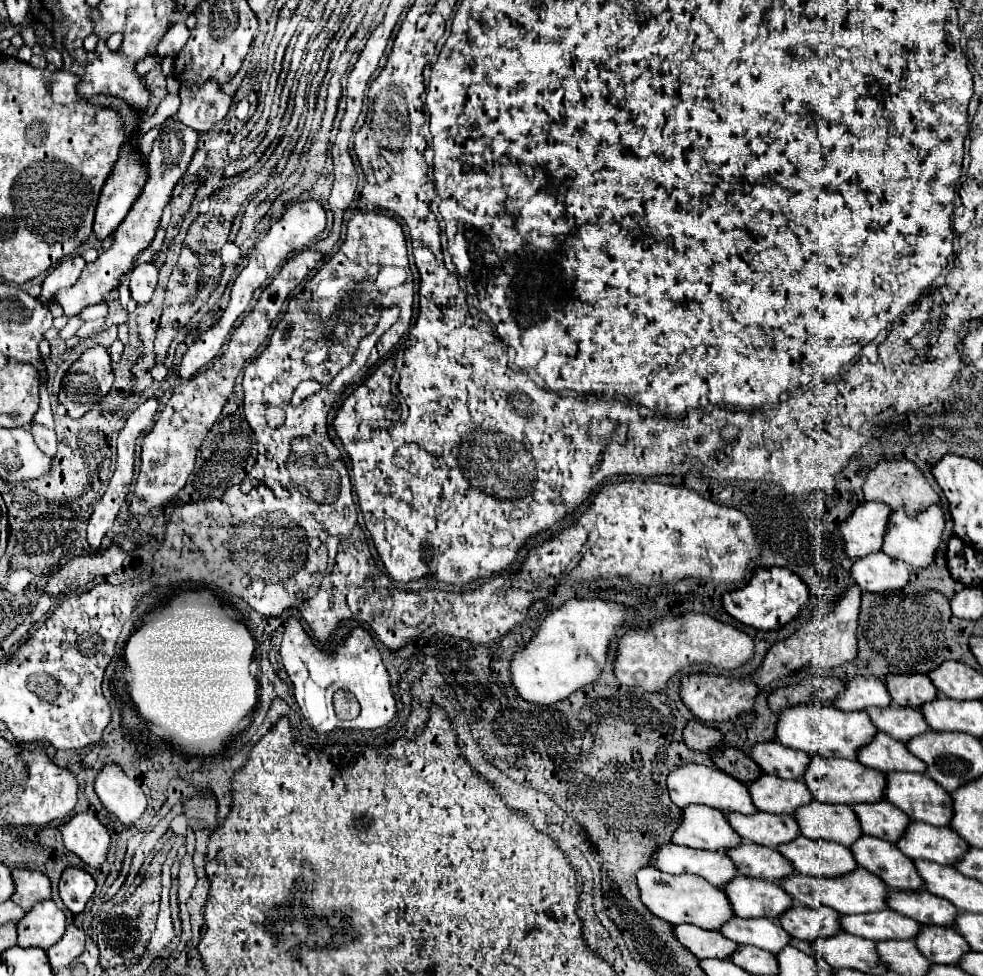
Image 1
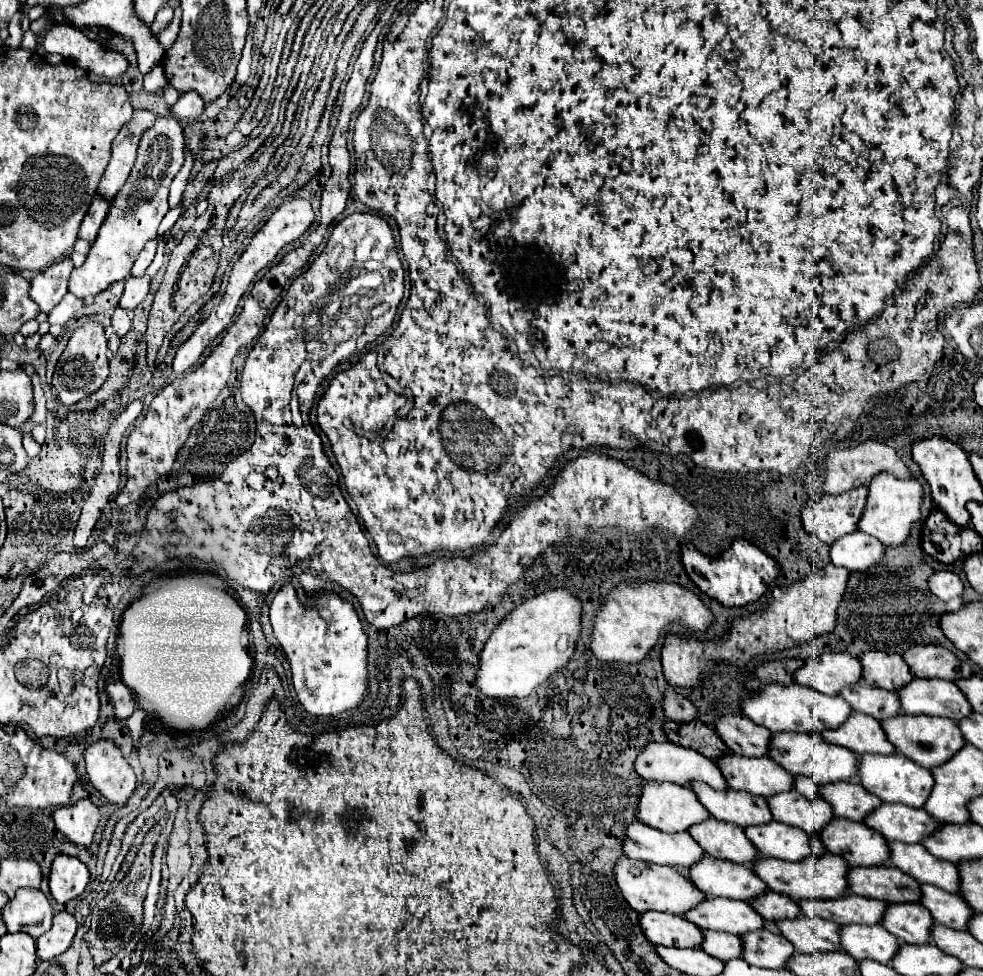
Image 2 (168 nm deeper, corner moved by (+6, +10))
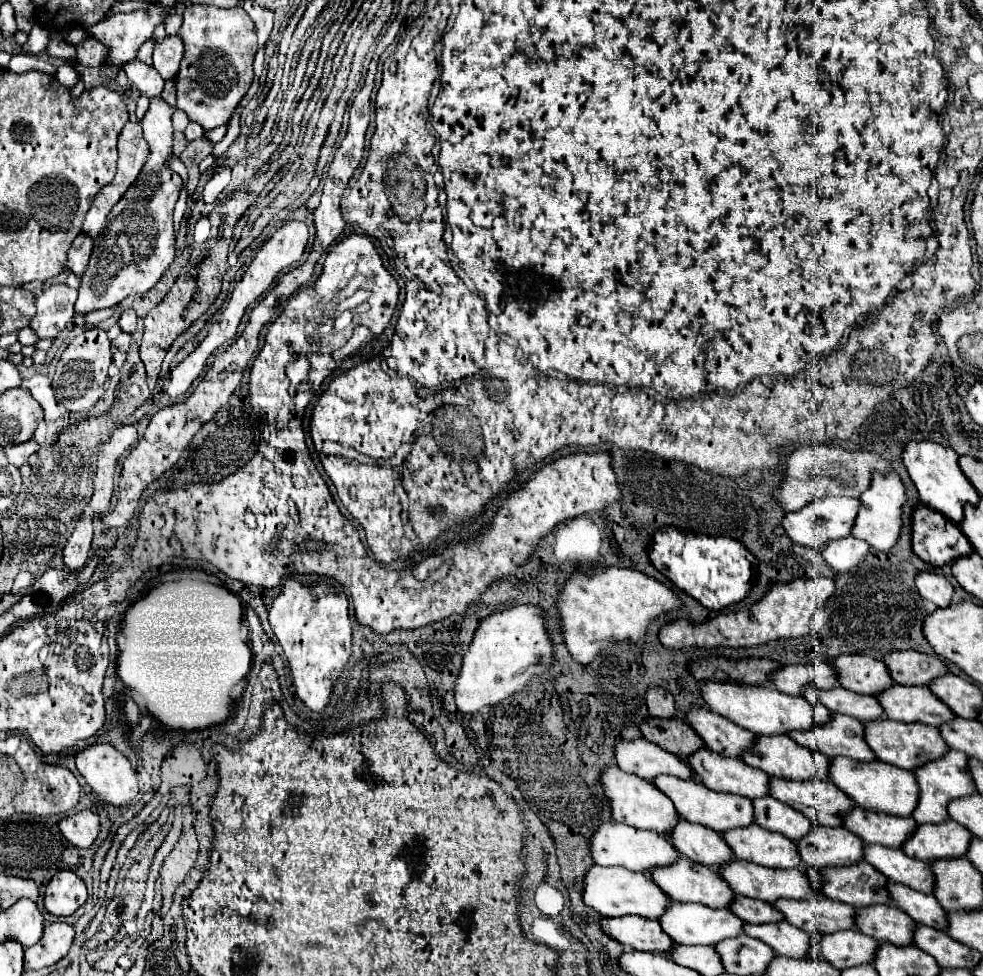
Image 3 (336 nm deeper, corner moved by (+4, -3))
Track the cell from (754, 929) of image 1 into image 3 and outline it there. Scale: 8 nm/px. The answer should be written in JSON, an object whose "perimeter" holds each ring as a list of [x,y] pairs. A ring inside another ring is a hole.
{"perimeter":[[[672,901],[670,909],[660,917],[660,925],[680,945],[716,945],[724,939],[738,937],[742,933],[744,921],[736,917],[730,909],[710,909],[700,903]]]}

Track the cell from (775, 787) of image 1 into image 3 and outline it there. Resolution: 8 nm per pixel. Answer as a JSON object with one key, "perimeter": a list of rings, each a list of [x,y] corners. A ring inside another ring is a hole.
{"perimeter":[[[704,747],[686,761],[708,789],[718,793],[734,793],[748,799],[770,795],[770,775],[762,773],[762,769],[746,765],[742,759],[718,757]]]}

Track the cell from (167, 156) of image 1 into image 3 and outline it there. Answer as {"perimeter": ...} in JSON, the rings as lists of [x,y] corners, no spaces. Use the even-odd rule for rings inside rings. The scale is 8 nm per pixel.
{"perimeter":[[[162,97],[150,99],[150,107],[140,121],[144,129],[144,139],[150,145],[150,155],[138,179],[114,205],[106,219],[106,225],[102,227],[102,233],[98,233],[98,237],[94,239],[94,251],[78,289],[76,313],[80,315],[96,309],[114,307],[130,295],[146,293],[156,285],[156,281],[174,259],[172,211],[182,187],[182,179],[168,167],[174,143],[172,113],[174,109]]]}

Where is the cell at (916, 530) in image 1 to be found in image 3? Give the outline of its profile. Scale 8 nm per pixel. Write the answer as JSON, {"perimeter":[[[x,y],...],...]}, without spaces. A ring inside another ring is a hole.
{"perimeter":[[[894,471],[888,475],[874,473],[870,489],[866,489],[866,493],[862,493],[860,503],[862,505],[860,505],[860,511],[858,511],[854,529],[852,529],[852,537],[866,541],[876,551],[890,551],[900,539],[902,509],[908,503],[908,495],[906,495],[906,489],[904,489],[900,477]]]}

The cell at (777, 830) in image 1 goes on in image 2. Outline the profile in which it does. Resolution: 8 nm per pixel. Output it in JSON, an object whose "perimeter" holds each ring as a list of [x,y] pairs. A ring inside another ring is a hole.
{"perimeter":[[[704,782],[690,784],[690,790],[716,820],[732,822],[740,828],[772,822],[772,814],[766,800],[760,796],[752,796],[750,792],[714,790]]]}

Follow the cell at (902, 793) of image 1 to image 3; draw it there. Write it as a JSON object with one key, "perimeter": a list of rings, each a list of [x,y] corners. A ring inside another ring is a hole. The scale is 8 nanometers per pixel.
{"perimeter":[[[836,757],[832,759],[832,783],[838,785],[850,799],[856,801],[858,807],[868,811],[882,811],[888,815],[908,817],[916,809],[916,801],[920,795],[920,787],[916,775],[912,771],[888,765],[884,761],[854,761],[850,757]]]}

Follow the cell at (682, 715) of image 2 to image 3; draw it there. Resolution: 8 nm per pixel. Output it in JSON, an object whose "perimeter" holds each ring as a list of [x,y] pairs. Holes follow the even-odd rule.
{"perimeter":[[[654,687],[646,691],[646,705],[652,717],[660,717],[660,719],[676,717],[676,701],[672,693],[664,691],[662,687]]]}

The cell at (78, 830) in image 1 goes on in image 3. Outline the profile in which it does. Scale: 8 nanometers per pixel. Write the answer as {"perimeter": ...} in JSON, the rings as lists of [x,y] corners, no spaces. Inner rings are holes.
{"perimeter":[[[80,811],[72,817],[66,817],[58,823],[58,827],[64,839],[74,847],[90,847],[100,833],[98,815],[92,811]]]}

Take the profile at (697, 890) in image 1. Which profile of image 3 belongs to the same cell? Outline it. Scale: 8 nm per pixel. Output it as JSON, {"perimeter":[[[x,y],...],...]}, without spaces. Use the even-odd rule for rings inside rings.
{"perimeter":[[[594,865],[594,869],[590,869],[586,873],[584,903],[594,907],[598,913],[602,913],[606,917],[638,915],[638,917],[644,917],[644,919],[658,919],[668,911],[672,899],[668,899],[668,895],[658,885],[654,885],[654,881],[648,875],[630,873],[630,871],[618,869],[618,867]]]}

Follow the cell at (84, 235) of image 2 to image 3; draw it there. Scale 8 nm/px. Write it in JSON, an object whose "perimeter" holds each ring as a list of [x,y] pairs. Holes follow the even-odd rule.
{"perimeter":[[[80,233],[70,251],[68,251],[68,261],[66,261],[66,267],[76,273],[76,275],[82,275],[84,269],[88,267],[88,261],[90,261],[90,253],[92,253],[92,237],[88,237],[86,233]]]}

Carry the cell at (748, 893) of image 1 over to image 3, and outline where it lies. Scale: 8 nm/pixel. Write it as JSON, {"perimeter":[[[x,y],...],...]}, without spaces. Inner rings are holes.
{"perimeter":[[[686,857],[678,859],[676,865],[670,865],[666,869],[654,869],[652,873],[652,879],[658,887],[662,887],[662,891],[666,891],[666,895],[674,901],[680,901],[680,903],[686,903],[686,901],[694,901],[694,903],[702,903],[706,907],[730,907],[732,901],[736,899],[736,893],[732,891],[732,887],[728,885],[728,881],[724,881],[724,877],[712,869],[712,867],[706,867],[706,865],[700,865],[700,863],[694,863]]]}

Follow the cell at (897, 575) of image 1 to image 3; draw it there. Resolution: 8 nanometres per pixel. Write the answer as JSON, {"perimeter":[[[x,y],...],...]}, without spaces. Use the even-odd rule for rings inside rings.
{"perimeter":[[[844,537],[842,541],[830,541],[830,545],[822,549],[822,555],[836,573],[848,573],[866,559],[868,549],[870,547],[866,545],[866,541],[858,541],[856,537]]]}

